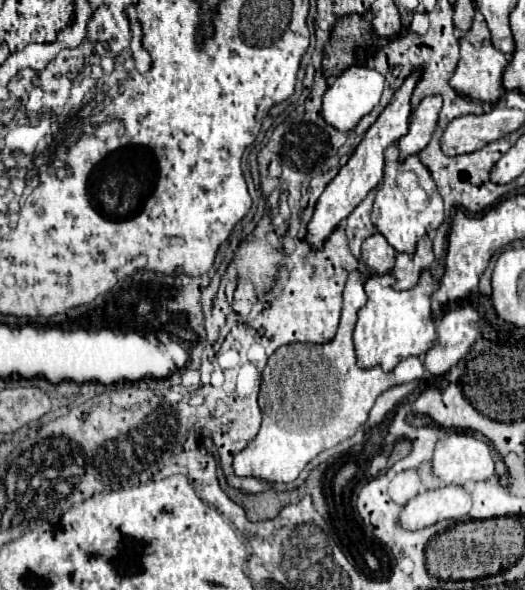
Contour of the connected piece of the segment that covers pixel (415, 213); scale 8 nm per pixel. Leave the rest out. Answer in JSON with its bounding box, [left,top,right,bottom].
[371,154,443,254]

